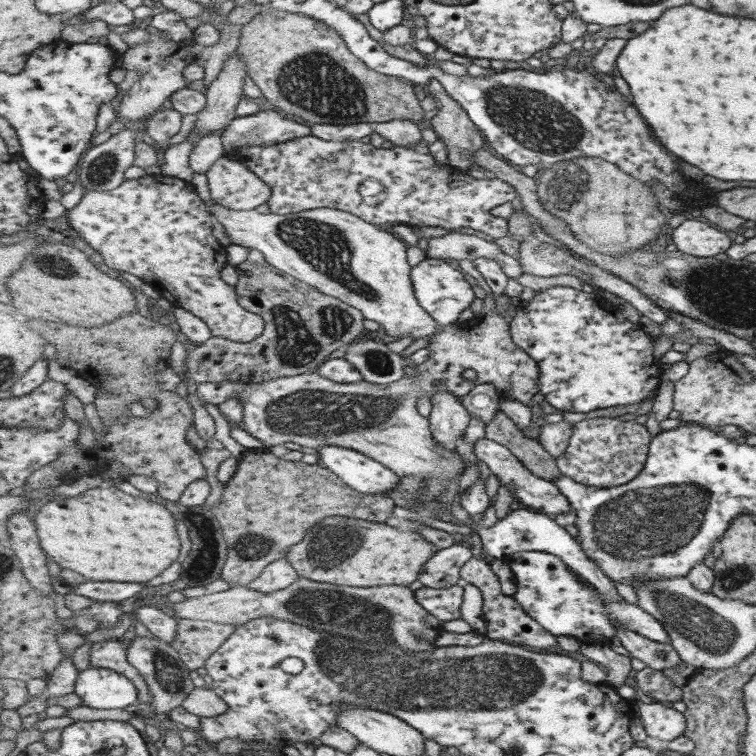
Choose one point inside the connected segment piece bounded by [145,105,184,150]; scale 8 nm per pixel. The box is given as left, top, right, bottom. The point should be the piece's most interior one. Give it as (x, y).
(161, 127)

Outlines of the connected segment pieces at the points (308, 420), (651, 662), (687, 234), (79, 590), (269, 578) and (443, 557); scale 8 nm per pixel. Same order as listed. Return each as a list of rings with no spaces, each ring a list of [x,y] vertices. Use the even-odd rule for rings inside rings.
[[[458,260],[458,266],[461,268],[463,273],[466,273],[470,277],[474,278],[478,287],[482,288],[485,292],[484,299],[482,300],[482,304],[484,308],[481,312],[475,316],[475,318],[471,319],[468,323],[467,322],[457,322],[450,325],[446,325],[445,329],[442,331],[439,330],[437,335],[433,335],[433,338],[426,343],[427,348],[429,348],[432,352],[429,358],[419,365],[419,369],[417,369],[417,373],[415,375],[409,375],[409,377],[405,376],[401,380],[389,383],[389,384],[373,384],[372,382],[367,382],[365,380],[359,381],[356,383],[349,383],[343,384],[339,383],[336,380],[331,380],[329,377],[321,375],[319,371],[315,371],[314,373],[309,374],[300,374],[297,376],[288,376],[288,377],[281,377],[277,379],[267,380],[265,382],[254,383],[253,381],[225,381],[222,383],[216,382],[201,382],[195,383],[196,385],[196,393],[199,398],[203,398],[209,403],[219,405],[223,404],[225,400],[229,400],[229,398],[239,398],[241,402],[243,402],[244,408],[244,416],[243,416],[243,423],[241,426],[249,431],[249,434],[261,439],[261,441],[265,442],[266,448],[269,446],[279,446],[285,444],[285,442],[294,442],[295,444],[302,446],[309,446],[313,448],[319,447],[326,447],[326,446],[340,446],[343,448],[350,448],[356,450],[357,452],[365,453],[365,455],[373,457],[373,460],[381,461],[381,464],[385,464],[387,468],[393,469],[398,476],[418,476],[421,477],[423,480],[431,479],[431,477],[445,477],[445,484],[451,478],[454,478],[457,475],[461,475],[464,467],[465,462],[463,462],[463,458],[455,451],[449,452],[449,450],[445,450],[439,442],[437,442],[436,438],[433,436],[432,426],[430,424],[430,418],[424,418],[419,414],[419,400],[423,398],[423,396],[427,396],[429,400],[433,399],[433,396],[437,394],[440,390],[449,390],[449,392],[455,392],[455,396],[457,398],[463,398],[463,396],[467,396],[471,390],[473,390],[473,386],[477,383],[481,384],[493,384],[500,395],[503,397],[507,396],[517,398],[519,402],[525,404],[526,406],[534,406],[529,405],[533,404],[531,398],[535,396],[535,394],[540,392],[540,378],[541,378],[541,367],[540,364],[537,363],[535,359],[528,352],[525,352],[522,348],[517,346],[516,341],[512,338],[512,331],[510,328],[510,323],[497,312],[497,300],[493,298],[493,292],[491,292],[491,287],[489,287],[489,283],[487,283],[487,279],[483,278],[481,274],[476,270],[474,265],[470,260]],[[467,368],[471,368],[476,372],[476,379],[475,382],[466,380],[463,378],[463,372],[467,370]]]
[[[619,628],[617,638],[632,657],[642,660],[648,667],[655,670],[675,668],[684,662],[680,653],[670,642],[667,644],[657,643],[642,634],[637,634],[637,631],[633,632],[627,628]]]
[[[702,218],[683,221],[673,230],[672,240],[678,253],[701,258],[723,254],[733,245],[725,231]]]
[[[86,582],[72,588],[73,594],[79,594],[104,603],[127,600],[145,590],[145,583]]]
[[[286,558],[275,560],[265,568],[265,571],[247,587],[256,589],[257,592],[277,592],[292,586],[300,580],[297,570]]]
[[[461,544],[437,550],[437,554],[422,566],[417,580],[425,588],[456,586],[461,583],[464,564],[472,558],[473,550]]]

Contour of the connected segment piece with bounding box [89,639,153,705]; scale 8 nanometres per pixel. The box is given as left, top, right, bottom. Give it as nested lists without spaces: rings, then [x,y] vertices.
[[[101,641],[93,643],[90,652],[90,666],[109,668],[128,676],[136,684],[140,694],[141,702],[147,703],[153,700],[153,693],[149,689],[147,679],[143,677],[141,671],[131,665],[127,655],[127,641]]]

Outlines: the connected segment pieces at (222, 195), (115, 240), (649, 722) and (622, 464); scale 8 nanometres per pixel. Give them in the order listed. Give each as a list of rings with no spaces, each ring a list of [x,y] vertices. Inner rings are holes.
[[[223,156],[206,176],[213,199],[227,208],[250,211],[268,204],[273,194],[271,185],[229,156]]]
[[[162,174],[125,180],[121,186],[104,191],[85,193],[79,204],[66,210],[67,224],[71,230],[101,254],[105,264],[115,270],[136,275],[155,288],[172,305],[179,306],[199,316],[211,329],[212,336],[248,343],[264,334],[265,319],[240,304],[236,285],[231,286],[221,278],[221,270],[229,264],[227,247],[213,236],[215,216],[208,205],[199,198],[195,188],[174,177]]]
[[[637,702],[636,716],[641,718],[646,734],[660,740],[671,741],[683,736],[687,730],[684,713],[661,702]]]
[[[595,417],[578,421],[567,451],[557,458],[565,476],[587,486],[611,488],[637,478],[649,458],[651,431],[643,419],[621,420],[617,417]]]

